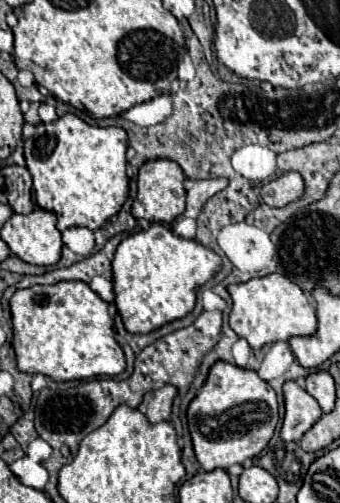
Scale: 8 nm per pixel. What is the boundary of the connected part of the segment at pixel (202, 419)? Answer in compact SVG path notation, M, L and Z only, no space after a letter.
M217 361L217 365L211 367L205 385L191 401L187 419L199 465L205 471L227 471L231 465L243 465L245 461L255 459L267 447L279 423L279 403L271 385L255 371Z

